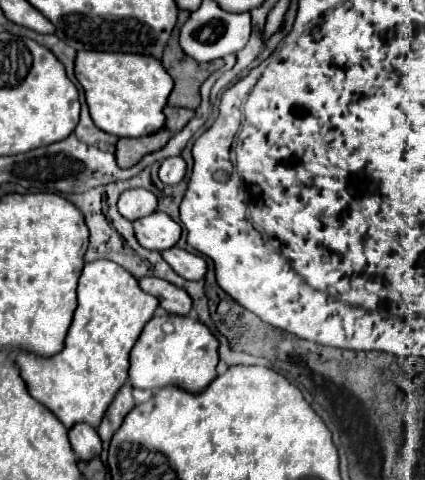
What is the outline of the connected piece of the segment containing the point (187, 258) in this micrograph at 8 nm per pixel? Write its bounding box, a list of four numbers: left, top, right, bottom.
[162,246,206,280]

